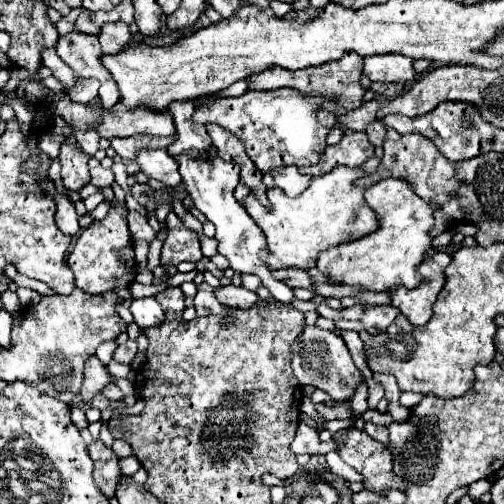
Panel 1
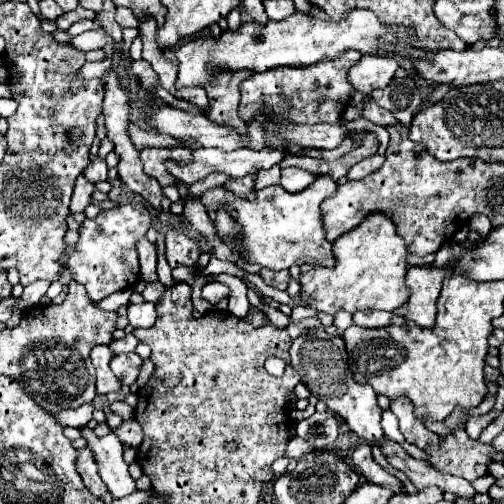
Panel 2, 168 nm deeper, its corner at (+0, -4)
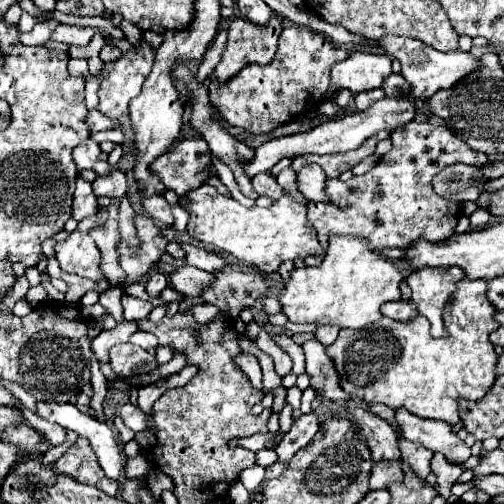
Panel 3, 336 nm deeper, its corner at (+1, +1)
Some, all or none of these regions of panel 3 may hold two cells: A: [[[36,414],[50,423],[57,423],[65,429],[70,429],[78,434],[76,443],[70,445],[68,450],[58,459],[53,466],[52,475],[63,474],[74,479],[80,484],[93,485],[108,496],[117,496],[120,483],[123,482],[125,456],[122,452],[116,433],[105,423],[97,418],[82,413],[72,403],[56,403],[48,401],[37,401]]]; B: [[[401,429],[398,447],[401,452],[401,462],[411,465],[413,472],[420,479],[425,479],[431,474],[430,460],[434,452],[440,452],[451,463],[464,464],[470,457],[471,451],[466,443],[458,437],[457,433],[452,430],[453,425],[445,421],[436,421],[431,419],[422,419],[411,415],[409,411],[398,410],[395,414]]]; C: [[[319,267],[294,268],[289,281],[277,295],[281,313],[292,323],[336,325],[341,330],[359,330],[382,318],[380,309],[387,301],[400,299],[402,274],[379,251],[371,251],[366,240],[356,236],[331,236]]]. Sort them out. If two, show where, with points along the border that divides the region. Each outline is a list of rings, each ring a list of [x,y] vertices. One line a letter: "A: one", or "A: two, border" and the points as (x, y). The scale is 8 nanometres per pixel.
A: two, border (78, 436), (83, 436), (87, 440), (94, 451), (100, 468), (110, 478), (119, 483)
B: two, border (400, 437), (419, 442), (433, 452)
C: one

